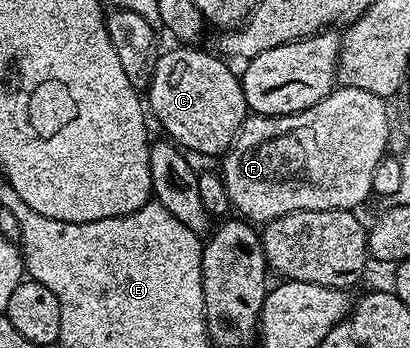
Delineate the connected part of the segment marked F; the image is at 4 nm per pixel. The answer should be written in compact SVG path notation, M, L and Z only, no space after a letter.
M356 86L332 89L327 97L320 100L315 106L310 106L308 110L303 110L300 114L280 114L278 116L248 116L240 126L236 138L232 145L228 147L222 155L221 173L225 192L229 192L229 200L236 211L240 210L242 217L252 224L266 224L272 222L274 218L285 216L289 212L298 210L349 210L354 211L355 206L359 206L367 197L372 197L371 173L377 165L375 161L375 121L372 120L370 113L365 109L365 95Z

